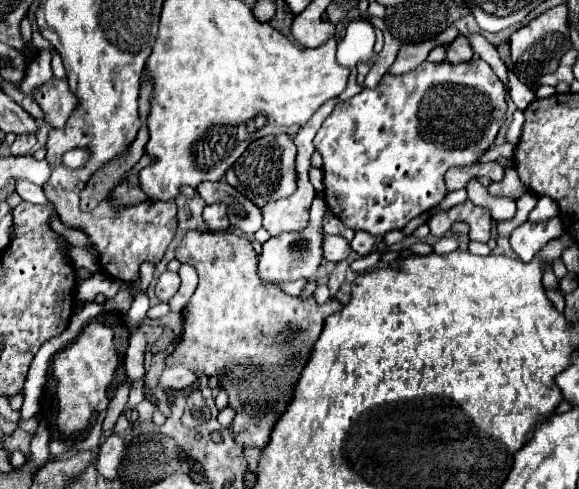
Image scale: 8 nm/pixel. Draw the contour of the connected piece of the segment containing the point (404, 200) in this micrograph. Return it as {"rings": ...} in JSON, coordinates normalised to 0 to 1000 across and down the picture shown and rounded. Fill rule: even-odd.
{"rings":[[[808,123],[798,131],[774,131],[774,127],[760,127],[760,131],[746,131],[746,127],[732,127],[725,139],[708,143],[701,151],[667,151],[649,180],[629,180],[625,188],[618,188],[611,200],[584,213],[577,221],[577,229],[560,245],[556,262],[549,266],[546,282],[542,282],[542,299],[546,307],[556,315],[556,352],[560,352],[560,409],[566,429],[584,442],[601,466],[608,470],[629,470],[639,474],[642,483],[660,487],[667,474],[674,470],[691,470],[698,466],[712,446],[753,425],[774,397],[770,376],[767,376],[767,356],[774,344],[781,339],[808,339],[826,331],[826,319],[843,307],[864,266],[864,258],[874,245],[874,184],[870,172],[864,172],[860,155],[850,147],[850,139],[836,127],[836,123]]]}

